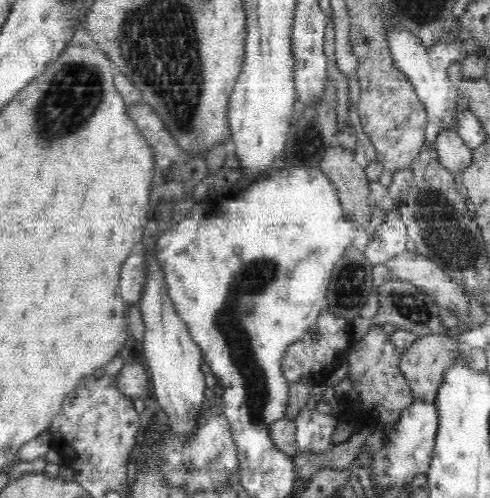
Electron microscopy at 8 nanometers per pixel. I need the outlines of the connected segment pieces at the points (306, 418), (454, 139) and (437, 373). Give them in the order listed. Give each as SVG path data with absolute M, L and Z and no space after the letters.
M304 407L298 411L294 421L296 423L295 437L300 451L320 454L330 448L336 425L334 419L318 412L317 409L309 410Z
M442 129L435 142L439 163L450 172L463 171L471 163L473 149L460 138L455 130Z
M434 334L434 335L425 335L420 337L412 344L411 348L403 350L400 356L400 362L398 366L403 372L405 379L407 380L408 386L411 386L413 400L423 400L424 402L435 402L437 395L438 387L443 380L444 373L447 372L448 368L451 368L454 365L454 362L461 360L460 355L463 355L462 347L460 343L456 341L453 337L446 336L445 334Z

